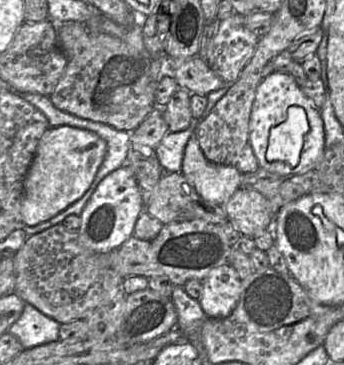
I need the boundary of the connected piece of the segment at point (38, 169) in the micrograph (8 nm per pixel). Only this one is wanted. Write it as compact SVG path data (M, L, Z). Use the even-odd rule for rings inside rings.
M68 125L49 127L39 141L24 182L23 224L35 226L49 220L81 198L91 186L106 152L107 142L91 130Z

